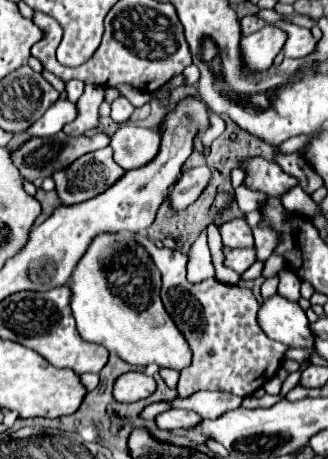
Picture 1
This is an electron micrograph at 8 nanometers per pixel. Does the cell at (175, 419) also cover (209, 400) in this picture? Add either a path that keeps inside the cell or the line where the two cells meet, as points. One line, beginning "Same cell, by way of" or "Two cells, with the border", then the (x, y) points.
Two cells, with the border (173, 408), (196, 411), (196, 413), (199, 413), (203, 417), (203, 420)

